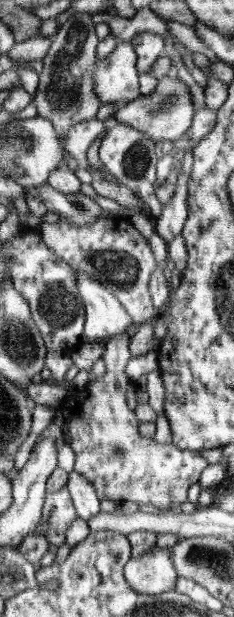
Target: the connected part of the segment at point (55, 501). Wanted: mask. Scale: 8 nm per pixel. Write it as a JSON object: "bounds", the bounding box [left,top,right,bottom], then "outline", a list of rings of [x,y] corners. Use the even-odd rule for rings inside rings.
{"bounds":[41,486,77,533],"outline":[[[66,486],[60,491],[47,493],[41,518],[49,524],[47,530],[66,533],[76,517],[77,512]]]}

